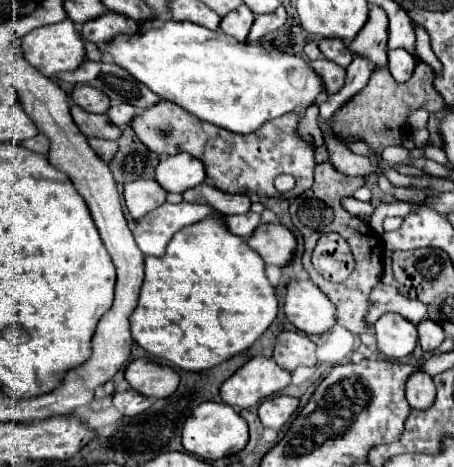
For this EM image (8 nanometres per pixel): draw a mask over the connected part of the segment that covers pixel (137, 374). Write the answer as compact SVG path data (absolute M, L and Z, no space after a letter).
M150 359L130 361L124 375L130 387L146 397L170 397L180 383L180 377L172 367Z

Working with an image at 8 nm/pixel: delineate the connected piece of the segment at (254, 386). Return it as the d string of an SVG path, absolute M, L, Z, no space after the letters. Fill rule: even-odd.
M254 355L220 387L224 403L244 409L258 405L262 399L282 391L290 385L290 373L264 355Z

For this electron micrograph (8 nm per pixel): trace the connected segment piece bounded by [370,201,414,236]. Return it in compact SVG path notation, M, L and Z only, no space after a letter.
M399 201L381 203L376 206L373 216L371 216L370 227L374 229L373 231L377 233L377 235L381 236L384 230L380 229L380 227L386 217L405 217L408 213L412 212L412 209L414 209L413 205Z

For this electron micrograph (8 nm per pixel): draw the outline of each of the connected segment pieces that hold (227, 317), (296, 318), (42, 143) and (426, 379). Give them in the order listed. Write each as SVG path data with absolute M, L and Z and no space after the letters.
M218 217L180 229L166 247L162 259L146 257L146 277L138 305L130 317L134 341L158 359L166 359L184 371L212 369L230 357L246 351L276 319L278 299L264 275L264 263L242 237L228 233Z
M288 279L284 311L288 321L306 335L320 335L336 323L332 301L310 281Z
M36 135L36 137L28 139L28 141L22 141L20 145L24 145L26 149L30 149L34 153L40 153L40 155L46 155L48 147L50 147L50 143L48 143L48 139L44 135Z
M414 373L406 383L406 399L412 409L428 409L434 405L436 387L432 385L430 375Z

